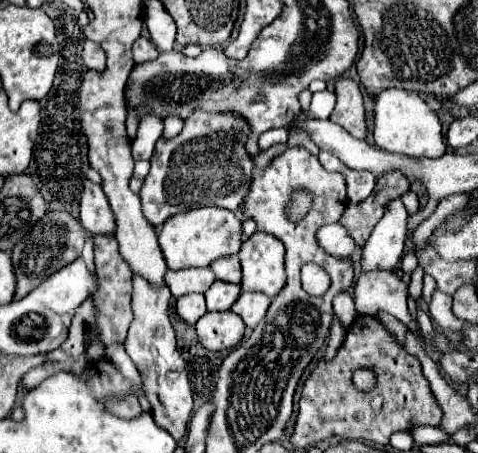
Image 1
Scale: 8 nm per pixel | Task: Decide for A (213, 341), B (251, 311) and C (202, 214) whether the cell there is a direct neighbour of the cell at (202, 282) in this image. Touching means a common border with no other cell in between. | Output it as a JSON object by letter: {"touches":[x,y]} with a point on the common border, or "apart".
{"A":"apart","B":"apart","C":{"touches":[188,267]}}

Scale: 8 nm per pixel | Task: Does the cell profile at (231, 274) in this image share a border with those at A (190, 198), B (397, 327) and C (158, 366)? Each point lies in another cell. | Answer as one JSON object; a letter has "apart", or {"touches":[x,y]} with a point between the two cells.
{"A":"apart","B":"apart","C":"apart"}

